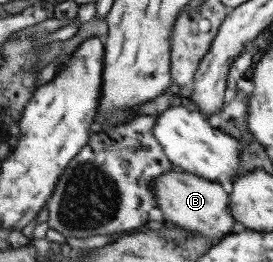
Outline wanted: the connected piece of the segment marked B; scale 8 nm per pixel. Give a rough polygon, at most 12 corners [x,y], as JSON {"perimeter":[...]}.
{"perimeter":[[175,167],[154,178],[164,219],[220,239],[234,223],[229,197]]}

